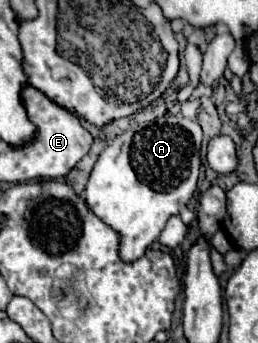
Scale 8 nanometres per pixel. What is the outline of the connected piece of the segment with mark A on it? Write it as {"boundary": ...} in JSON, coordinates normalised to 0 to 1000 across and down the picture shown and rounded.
{"boundary":[[[659,338],[597,350],[566,367],[512,367],[481,391],[450,397],[434,420],[380,455],[349,525],[333,536],[333,589],[349,612],[388,630],[419,659],[434,659],[465,688],[465,746],[488,764],[543,752],[574,717],[620,688],[651,636],[690,624],[698,606],[729,595],[760,554],[775,501],[775,414],[783,373],[767,356],[713,338]]]}

